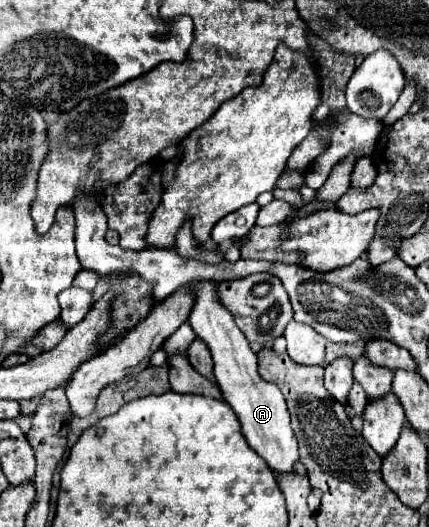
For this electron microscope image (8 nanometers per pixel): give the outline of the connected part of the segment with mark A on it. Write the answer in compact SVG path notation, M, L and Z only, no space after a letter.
M195 280L187 288L195 294L195 304L189 314L189 324L199 340L209 346L215 364L215 378L225 402L233 408L241 422L241 430L249 446L269 464L275 472L289 472L297 462L297 438L289 424L289 412L281 390L265 382L257 372L257 354L249 348L247 338L235 326L231 312L219 300L217 280Z

